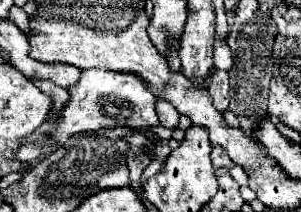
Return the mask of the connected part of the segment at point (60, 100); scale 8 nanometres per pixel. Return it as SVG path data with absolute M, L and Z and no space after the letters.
M32 80L44 94L48 94L48 96L52 96L52 100L54 100L54 112L62 112L64 110L64 106L66 106L66 102L70 100L70 94L68 94L68 90L66 88L60 88L60 86L56 86L56 84L52 84L52 82L48 82L48 80Z

